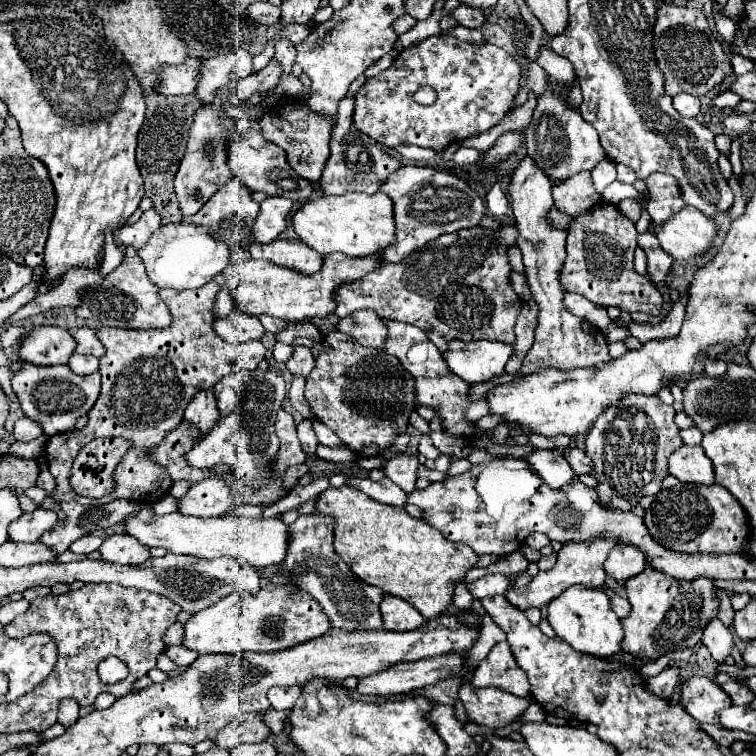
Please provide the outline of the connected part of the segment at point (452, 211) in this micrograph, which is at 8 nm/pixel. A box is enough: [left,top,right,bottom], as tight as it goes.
[379,166,485,262]

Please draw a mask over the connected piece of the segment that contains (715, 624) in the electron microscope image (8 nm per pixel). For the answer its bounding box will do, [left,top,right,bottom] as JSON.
[701,618,735,662]

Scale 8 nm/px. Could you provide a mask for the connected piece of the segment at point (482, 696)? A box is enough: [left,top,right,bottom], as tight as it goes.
[459,682,531,730]

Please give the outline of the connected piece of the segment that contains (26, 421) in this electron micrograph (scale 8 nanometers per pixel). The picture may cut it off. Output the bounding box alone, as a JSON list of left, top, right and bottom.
[13,416,43,442]

